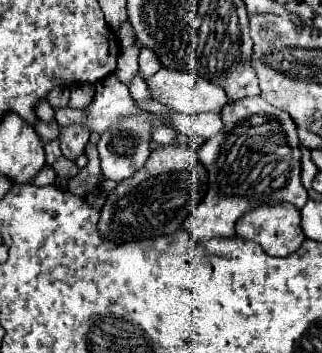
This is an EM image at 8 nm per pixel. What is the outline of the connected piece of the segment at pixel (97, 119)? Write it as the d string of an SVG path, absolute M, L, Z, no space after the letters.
M110 74L108 78L102 78L100 82L96 82L94 90L96 90L96 96L88 110L74 110L70 106L54 108L56 124L68 126L68 124L80 122L80 124L86 124L90 132L96 130L98 134L102 134L112 124L116 124L120 116L144 112L134 104L134 100L128 94L128 88L118 80L116 74Z

